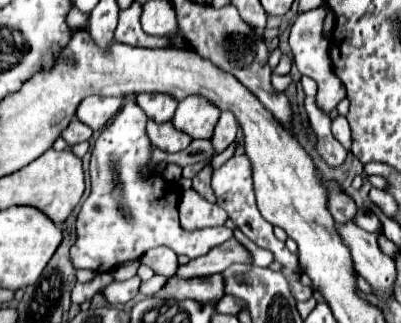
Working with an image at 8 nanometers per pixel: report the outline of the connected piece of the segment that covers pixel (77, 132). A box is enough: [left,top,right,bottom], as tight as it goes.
[63,119,93,149]

